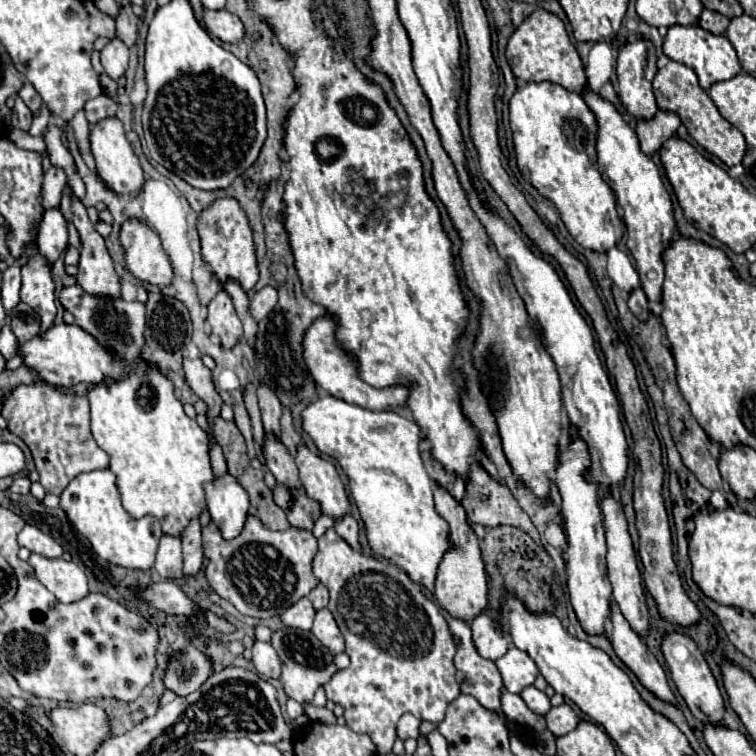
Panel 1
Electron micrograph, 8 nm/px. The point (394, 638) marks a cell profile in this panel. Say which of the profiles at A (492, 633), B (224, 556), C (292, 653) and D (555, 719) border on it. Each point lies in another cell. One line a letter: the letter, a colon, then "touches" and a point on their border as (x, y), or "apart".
A: apart
B: touches (313, 559)
C: touches (330, 678)
D: apart

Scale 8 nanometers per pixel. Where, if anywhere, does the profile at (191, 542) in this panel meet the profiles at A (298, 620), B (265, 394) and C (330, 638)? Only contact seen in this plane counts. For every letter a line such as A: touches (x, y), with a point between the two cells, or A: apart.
A: apart
B: apart
C: apart

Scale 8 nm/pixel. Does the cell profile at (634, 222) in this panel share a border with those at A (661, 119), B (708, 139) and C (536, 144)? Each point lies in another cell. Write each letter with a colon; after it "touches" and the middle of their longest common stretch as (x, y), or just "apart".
A: touches (639, 143)
B: apart
C: touches (597, 162)

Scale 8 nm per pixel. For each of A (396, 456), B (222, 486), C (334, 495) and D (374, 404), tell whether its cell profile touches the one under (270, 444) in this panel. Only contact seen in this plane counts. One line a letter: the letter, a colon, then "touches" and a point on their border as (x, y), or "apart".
A: apart
B: apart
C: touches (297, 470)
D: apart

